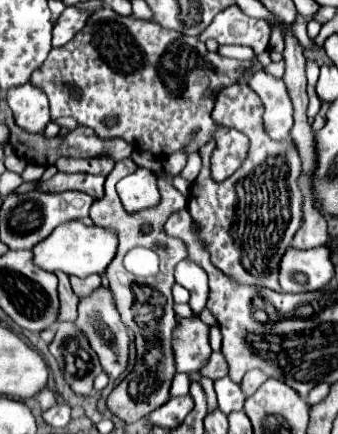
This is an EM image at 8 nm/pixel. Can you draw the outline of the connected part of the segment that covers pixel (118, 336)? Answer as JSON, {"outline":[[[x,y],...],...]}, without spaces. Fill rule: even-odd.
{"outline":[[[101,285],[97,287],[97,291],[93,291],[91,295],[83,297],[79,301],[79,317],[77,317],[77,325],[85,331],[85,335],[89,337],[91,347],[95,349],[95,353],[99,355],[99,361],[103,365],[103,371],[111,377],[117,379],[125,373],[127,369],[127,361],[129,361],[129,333],[125,323],[121,323],[121,315],[115,307],[115,299],[113,293]]]}

